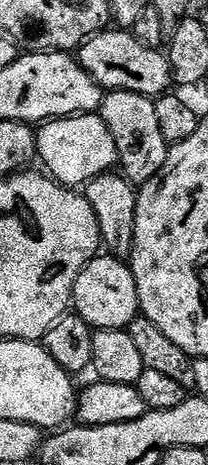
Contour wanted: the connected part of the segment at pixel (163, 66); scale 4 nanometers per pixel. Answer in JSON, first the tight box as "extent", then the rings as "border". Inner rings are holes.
{"extent":[77,27,172,98],"border":[[[108,27],[102,33],[95,33],[84,41],[77,50],[81,67],[93,75],[95,82],[104,91],[124,89],[137,95],[156,98],[172,88],[171,64],[167,61],[166,52],[162,48],[154,49],[141,43],[134,32],[124,31],[118,27]]]}

